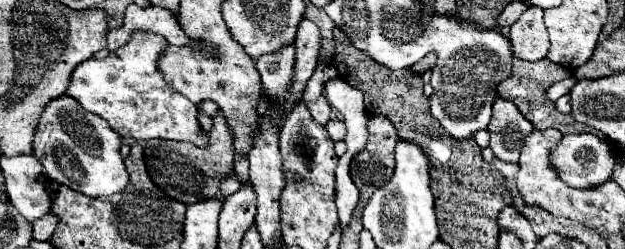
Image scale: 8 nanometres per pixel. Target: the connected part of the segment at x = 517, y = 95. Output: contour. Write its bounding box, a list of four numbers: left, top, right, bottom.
[497,58,607,140]

